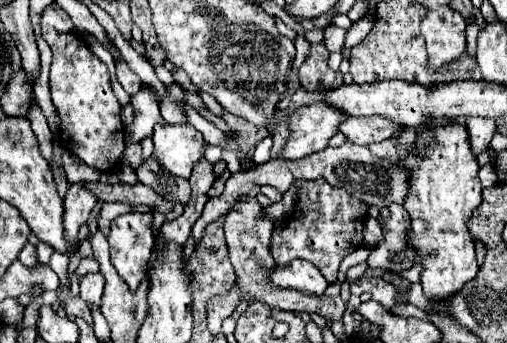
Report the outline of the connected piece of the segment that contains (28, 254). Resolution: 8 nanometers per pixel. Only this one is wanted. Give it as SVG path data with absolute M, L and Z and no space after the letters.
M28 242L28 244L22 248L22 252L20 252L18 260L20 260L22 264L26 264L28 268L32 268L32 266L38 266L40 262L38 262L38 256L36 256L36 246Z

